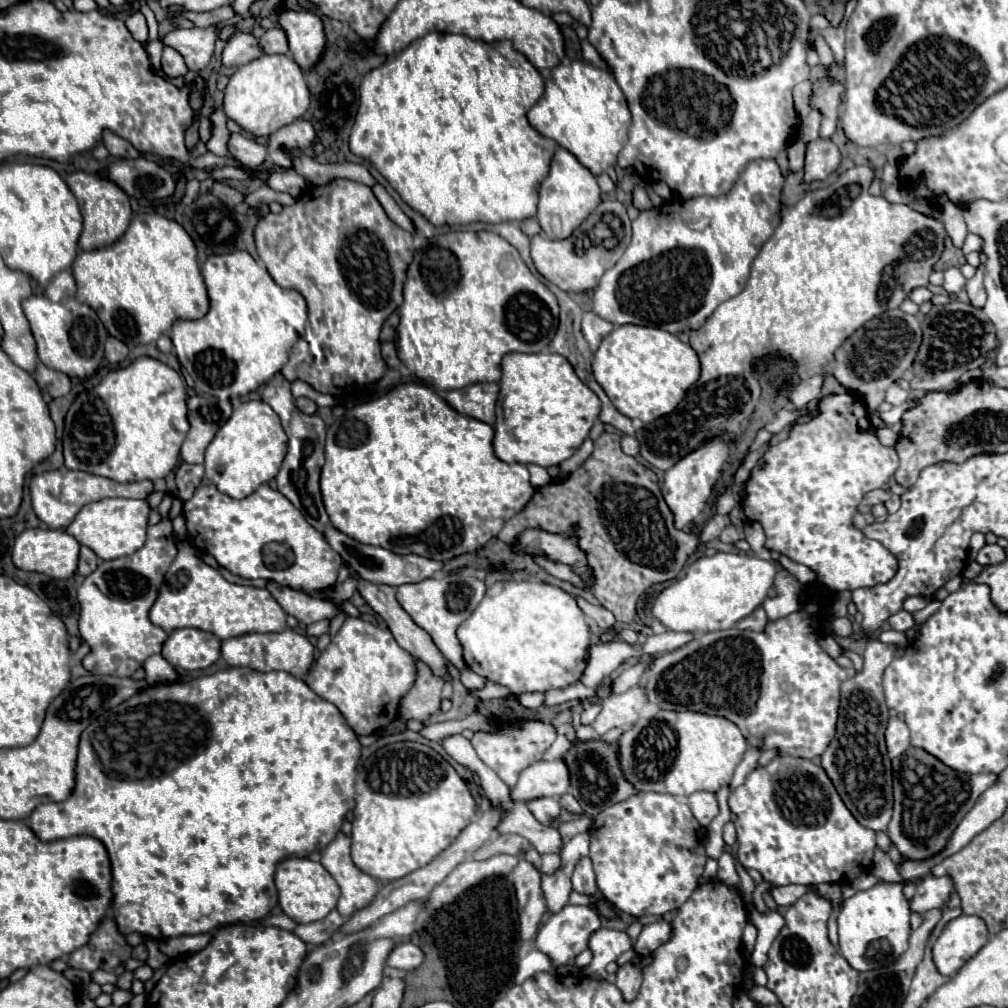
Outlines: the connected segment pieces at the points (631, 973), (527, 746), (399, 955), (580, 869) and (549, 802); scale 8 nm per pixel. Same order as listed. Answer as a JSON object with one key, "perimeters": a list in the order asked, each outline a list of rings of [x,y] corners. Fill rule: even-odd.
{"perimeters":[[[[635,955],[631,961],[627,961],[625,965],[619,967],[617,971],[617,987],[621,989],[623,997],[627,1001],[633,1001],[639,993],[639,987],[641,987],[641,979],[643,979],[643,969],[641,969],[641,957]]],[[[527,721],[527,723],[513,723],[513,725],[499,727],[495,733],[475,733],[475,737],[471,739],[471,745],[479,753],[479,759],[487,767],[491,767],[509,787],[513,787],[517,783],[519,773],[531,763],[539,761],[543,751],[553,745],[555,737],[557,735],[553,725],[543,721]]],[[[403,943],[391,951],[391,955],[387,957],[387,965],[395,967],[399,971],[415,971],[423,963],[423,959],[425,959],[425,955],[419,945]]],[[[583,857],[573,875],[571,875],[571,883],[573,883],[573,891],[577,893],[585,893],[585,895],[591,895],[597,891],[597,883],[595,883],[595,871],[591,867],[591,859],[589,857]]],[[[545,797],[545,799],[535,799],[535,801],[529,801],[527,803],[529,811],[535,815],[535,819],[543,825],[551,825],[559,813],[561,813],[561,807],[559,807],[559,801],[555,797]]]]}

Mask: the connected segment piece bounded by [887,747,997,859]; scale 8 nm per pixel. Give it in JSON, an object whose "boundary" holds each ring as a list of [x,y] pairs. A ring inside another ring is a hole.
{"boundary":[[[909,747],[907,753],[893,759],[893,789],[895,809],[889,823],[889,837],[893,845],[907,859],[925,859],[939,853],[963,815],[975,805],[977,797],[997,781],[993,773],[969,775],[955,771],[929,755],[925,749]]]}

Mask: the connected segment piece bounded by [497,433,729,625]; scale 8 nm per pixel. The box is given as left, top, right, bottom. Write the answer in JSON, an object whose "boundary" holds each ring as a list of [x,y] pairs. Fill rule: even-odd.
{"boundary":[[[603,433],[595,441],[591,457],[575,473],[565,481],[551,481],[537,489],[525,509],[507,521],[497,537],[511,545],[515,543],[515,535],[529,527],[567,533],[569,525],[577,525],[581,549],[587,553],[589,565],[595,571],[595,585],[589,593],[609,609],[619,623],[629,625],[637,617],[639,597],[657,583],[679,579],[699,541],[717,539],[727,523],[729,517],[715,515],[701,535],[675,529],[673,513],[663,501],[657,475],[621,451],[619,435]]]}

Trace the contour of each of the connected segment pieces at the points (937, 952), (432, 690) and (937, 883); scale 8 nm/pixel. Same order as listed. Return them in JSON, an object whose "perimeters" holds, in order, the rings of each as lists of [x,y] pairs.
{"perimeters":[[[[961,915],[949,921],[933,945],[933,961],[941,975],[953,975],[969,961],[985,943],[987,927],[981,917]]],[[[417,661],[417,673],[419,675],[415,687],[399,701],[399,715],[403,719],[427,721],[441,709],[439,693],[445,681],[441,677],[435,677],[431,669],[421,661]]],[[[927,875],[923,881],[917,883],[917,893],[911,901],[911,911],[925,913],[929,909],[943,907],[945,901],[949,901],[951,893],[953,893],[953,881],[949,875],[943,877]]]]}

